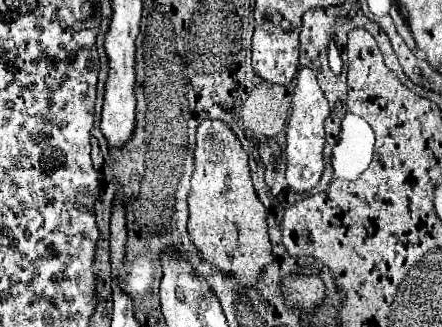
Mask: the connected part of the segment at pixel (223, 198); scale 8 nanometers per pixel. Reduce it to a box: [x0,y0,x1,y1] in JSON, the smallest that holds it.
[187,120,273,286]

